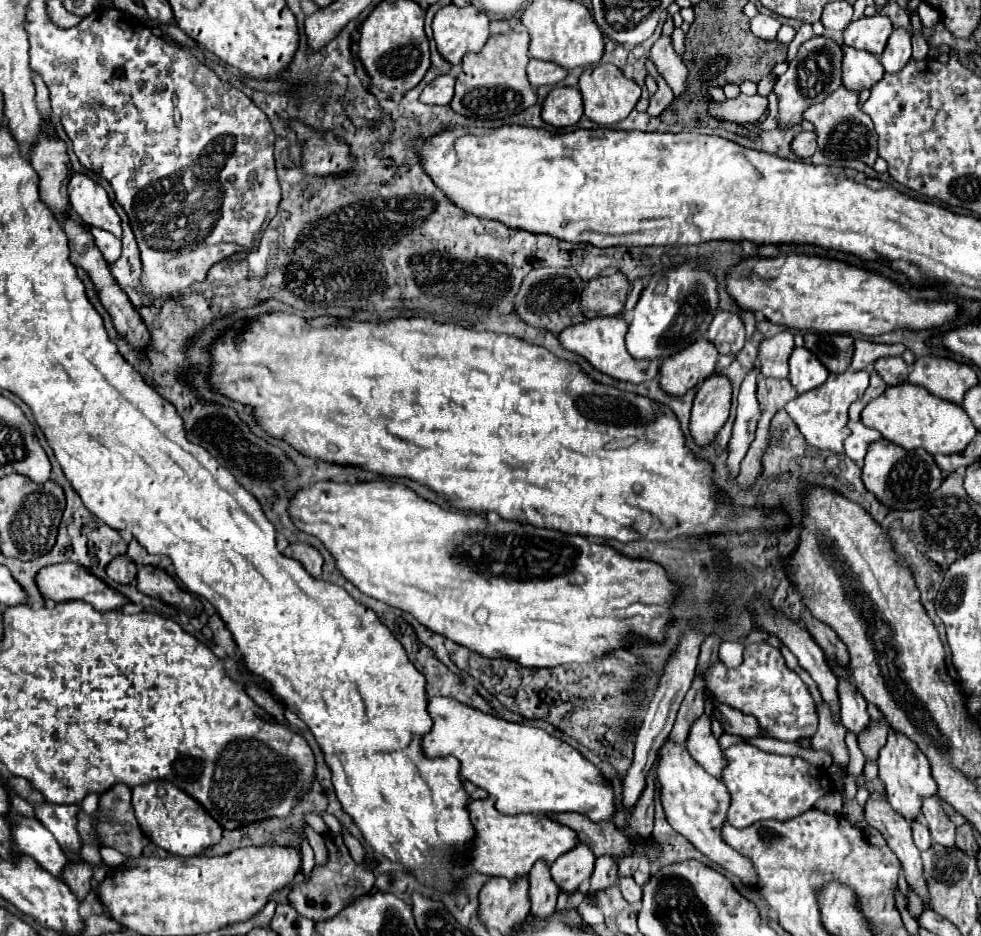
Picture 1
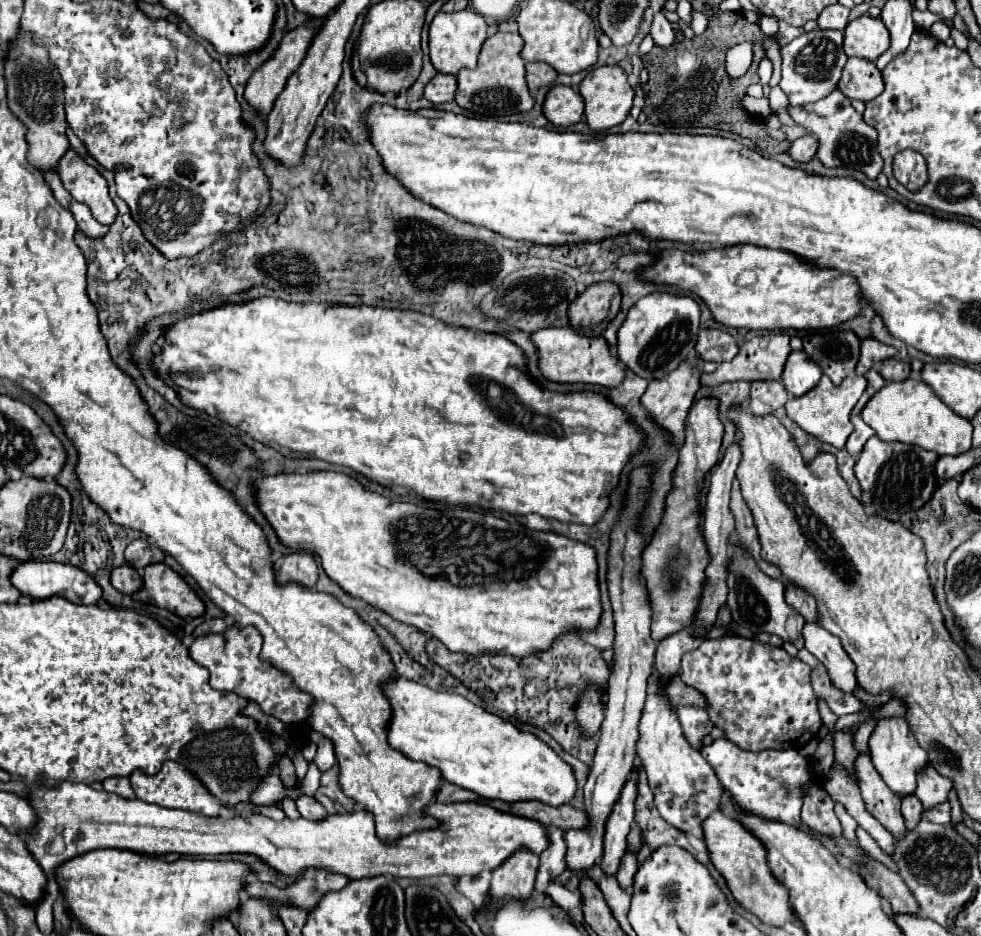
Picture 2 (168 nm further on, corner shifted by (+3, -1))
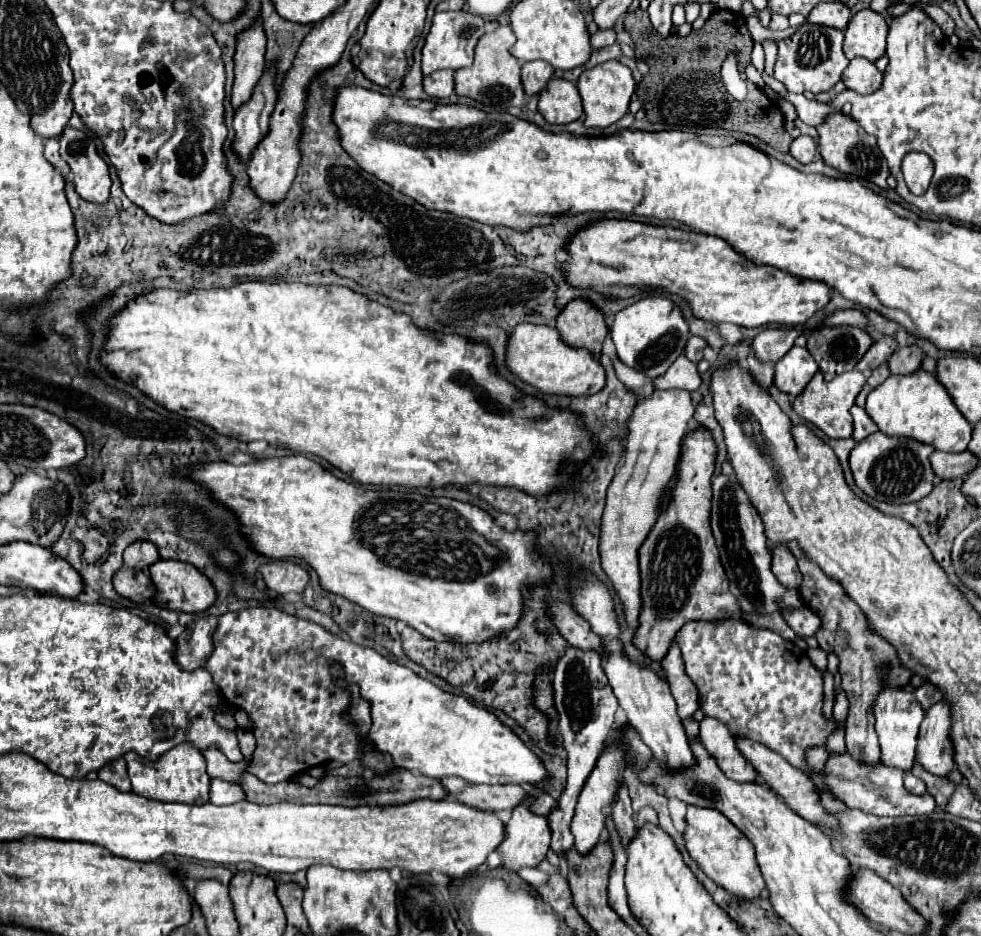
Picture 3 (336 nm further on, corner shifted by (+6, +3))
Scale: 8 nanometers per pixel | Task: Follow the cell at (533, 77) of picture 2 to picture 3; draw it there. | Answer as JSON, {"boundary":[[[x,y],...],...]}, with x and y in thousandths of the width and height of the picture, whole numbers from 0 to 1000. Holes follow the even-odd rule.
{"boundary":[[[539,65],[533,69],[533,93],[537,101],[549,99],[564,82],[564,72],[556,65]]]}

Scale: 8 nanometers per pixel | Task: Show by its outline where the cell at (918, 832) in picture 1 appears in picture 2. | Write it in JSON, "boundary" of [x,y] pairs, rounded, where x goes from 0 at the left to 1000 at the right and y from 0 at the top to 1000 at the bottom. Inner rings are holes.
{"boundary":[[[932,847],[928,849],[922,849],[919,851],[919,871],[924,875],[924,884],[926,886],[932,886],[934,879],[938,877],[938,869],[940,869],[940,858],[938,854],[934,854]]]}

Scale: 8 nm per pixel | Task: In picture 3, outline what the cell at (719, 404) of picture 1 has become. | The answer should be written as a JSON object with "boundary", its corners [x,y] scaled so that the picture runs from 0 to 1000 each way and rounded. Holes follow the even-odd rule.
{"boundary":[[[708,456],[704,458],[694,471],[694,488],[688,501],[686,518],[682,522],[682,537],[678,546],[672,550],[670,559],[666,561],[662,574],[655,578],[651,587],[651,606],[653,606],[653,638],[655,638],[655,653],[651,657],[651,670],[645,681],[645,687],[662,700],[666,706],[674,706],[684,689],[684,683],[690,674],[702,663],[729,663],[741,661],[745,657],[753,657],[753,649],[749,638],[743,634],[743,621],[733,599],[733,589],[729,584],[723,550],[725,550],[725,510],[729,503],[729,488],[731,475],[723,458]]]}

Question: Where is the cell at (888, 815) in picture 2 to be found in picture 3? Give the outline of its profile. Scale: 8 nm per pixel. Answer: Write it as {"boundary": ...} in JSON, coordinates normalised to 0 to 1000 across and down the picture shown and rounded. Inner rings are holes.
{"boundary":[[[806,580],[804,587],[812,595],[814,608],[819,612],[819,625],[817,625],[817,638],[823,649],[829,649],[831,655],[837,659],[837,674],[833,676],[835,691],[841,698],[851,698],[855,702],[855,719],[857,719],[857,730],[859,738],[863,740],[865,747],[865,766],[863,766],[863,777],[861,777],[861,790],[863,790],[863,800],[874,809],[874,813],[882,813],[882,817],[894,817],[896,813],[896,794],[894,794],[894,783],[890,779],[892,766],[890,766],[890,749],[894,747],[894,740],[898,740],[900,732],[927,732],[929,717],[920,715],[916,710],[912,693],[900,685],[896,678],[890,678],[884,672],[882,657],[878,651],[861,636],[859,627],[845,619],[831,601],[821,597],[812,584],[812,580]]]}

